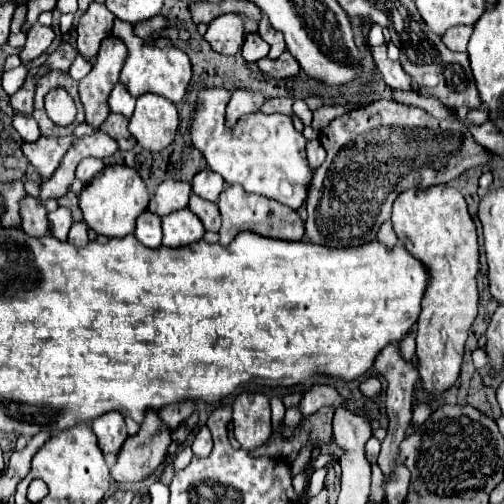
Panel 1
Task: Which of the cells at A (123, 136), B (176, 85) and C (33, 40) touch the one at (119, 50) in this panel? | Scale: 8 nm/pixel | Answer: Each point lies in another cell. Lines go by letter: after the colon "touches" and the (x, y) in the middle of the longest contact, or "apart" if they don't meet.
A: touches (104, 120)
B: touches (126, 53)
C: apart

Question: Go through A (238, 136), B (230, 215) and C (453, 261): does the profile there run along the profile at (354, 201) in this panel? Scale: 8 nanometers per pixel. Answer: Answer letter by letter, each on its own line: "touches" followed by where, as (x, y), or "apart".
A: touches (308, 186)
B: touches (304, 230)
C: touches (412, 188)

